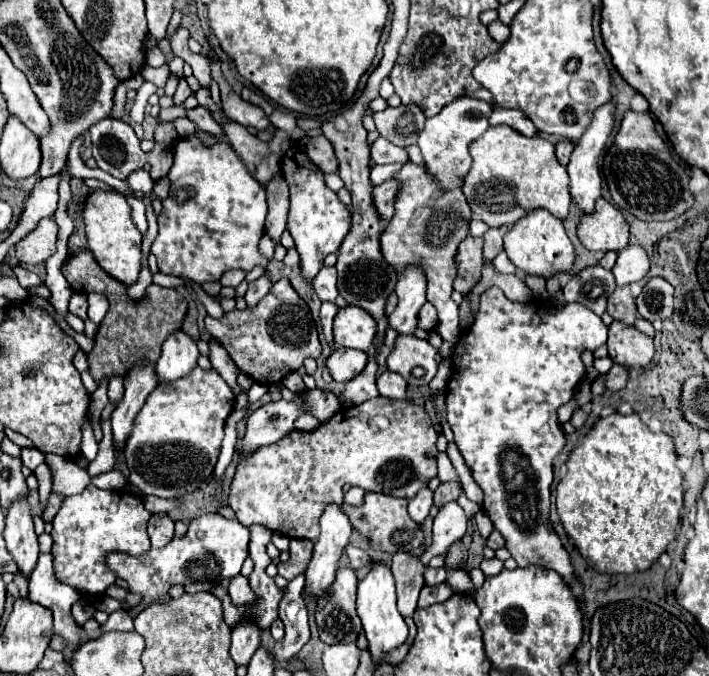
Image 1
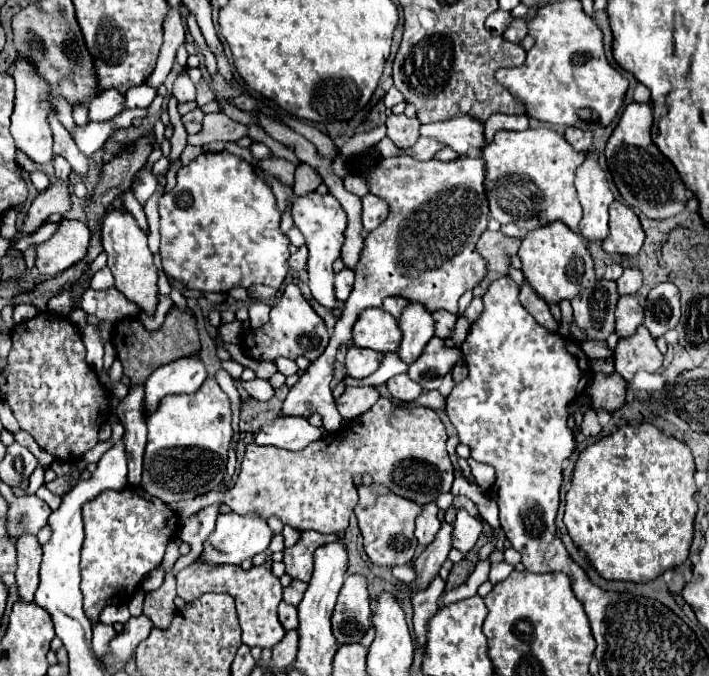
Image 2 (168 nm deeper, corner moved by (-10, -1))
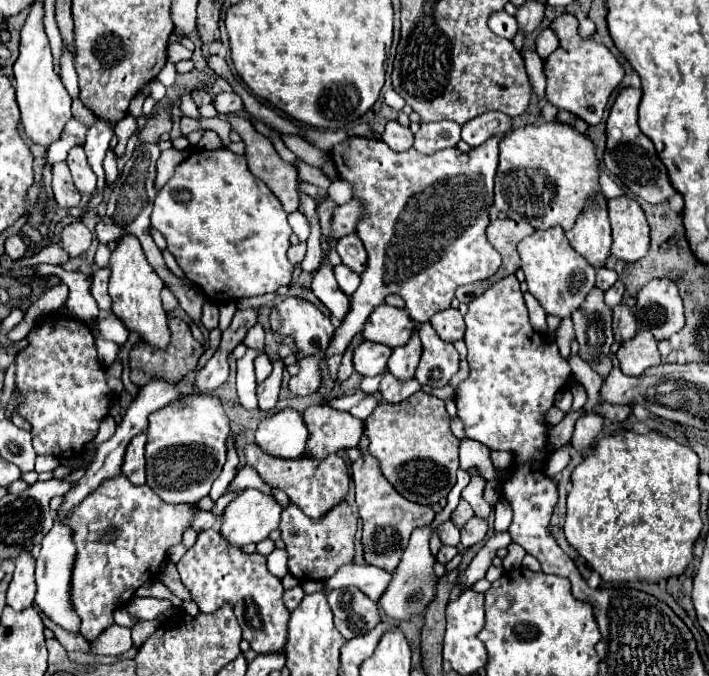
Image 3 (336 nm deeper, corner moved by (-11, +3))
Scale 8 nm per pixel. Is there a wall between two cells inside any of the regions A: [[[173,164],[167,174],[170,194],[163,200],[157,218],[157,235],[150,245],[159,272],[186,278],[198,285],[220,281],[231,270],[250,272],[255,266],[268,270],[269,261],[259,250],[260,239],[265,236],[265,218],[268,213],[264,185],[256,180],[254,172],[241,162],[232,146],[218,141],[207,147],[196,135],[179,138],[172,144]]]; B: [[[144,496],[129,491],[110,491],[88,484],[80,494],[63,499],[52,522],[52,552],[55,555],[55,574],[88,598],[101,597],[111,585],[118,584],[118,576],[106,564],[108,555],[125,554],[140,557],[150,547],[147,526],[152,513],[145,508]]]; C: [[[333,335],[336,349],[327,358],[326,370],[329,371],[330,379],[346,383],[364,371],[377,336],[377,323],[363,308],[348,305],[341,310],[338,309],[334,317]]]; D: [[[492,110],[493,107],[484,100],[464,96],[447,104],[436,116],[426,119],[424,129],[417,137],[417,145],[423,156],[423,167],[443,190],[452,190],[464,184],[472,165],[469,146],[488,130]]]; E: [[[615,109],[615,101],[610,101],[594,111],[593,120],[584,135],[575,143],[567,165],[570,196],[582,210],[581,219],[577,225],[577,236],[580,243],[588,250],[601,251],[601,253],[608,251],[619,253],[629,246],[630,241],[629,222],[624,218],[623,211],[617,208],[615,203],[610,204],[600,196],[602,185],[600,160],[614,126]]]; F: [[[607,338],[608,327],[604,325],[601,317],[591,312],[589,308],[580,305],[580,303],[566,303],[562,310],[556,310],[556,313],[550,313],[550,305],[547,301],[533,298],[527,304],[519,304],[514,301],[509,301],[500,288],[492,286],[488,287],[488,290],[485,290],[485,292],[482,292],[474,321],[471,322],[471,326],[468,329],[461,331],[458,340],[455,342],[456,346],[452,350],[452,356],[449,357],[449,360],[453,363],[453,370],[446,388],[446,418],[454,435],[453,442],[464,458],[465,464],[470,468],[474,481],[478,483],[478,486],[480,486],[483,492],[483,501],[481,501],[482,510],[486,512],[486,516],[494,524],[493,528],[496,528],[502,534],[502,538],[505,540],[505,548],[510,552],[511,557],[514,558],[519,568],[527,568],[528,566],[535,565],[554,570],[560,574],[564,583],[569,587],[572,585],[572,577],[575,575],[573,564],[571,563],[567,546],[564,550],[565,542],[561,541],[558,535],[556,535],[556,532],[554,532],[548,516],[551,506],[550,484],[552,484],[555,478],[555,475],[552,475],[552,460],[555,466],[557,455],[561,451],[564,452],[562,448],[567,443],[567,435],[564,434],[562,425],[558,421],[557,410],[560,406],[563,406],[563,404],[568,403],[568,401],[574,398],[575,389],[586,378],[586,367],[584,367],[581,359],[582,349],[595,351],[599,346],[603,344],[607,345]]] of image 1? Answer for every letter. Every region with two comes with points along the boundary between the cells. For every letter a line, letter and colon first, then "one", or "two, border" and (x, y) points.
A: one
B: one
C: two, border (336, 348), (338, 346), (352, 347), (369, 353)
D: one
E: two, border (601, 197), (595, 201), (594, 210), (591, 214), (582, 215)
F: one

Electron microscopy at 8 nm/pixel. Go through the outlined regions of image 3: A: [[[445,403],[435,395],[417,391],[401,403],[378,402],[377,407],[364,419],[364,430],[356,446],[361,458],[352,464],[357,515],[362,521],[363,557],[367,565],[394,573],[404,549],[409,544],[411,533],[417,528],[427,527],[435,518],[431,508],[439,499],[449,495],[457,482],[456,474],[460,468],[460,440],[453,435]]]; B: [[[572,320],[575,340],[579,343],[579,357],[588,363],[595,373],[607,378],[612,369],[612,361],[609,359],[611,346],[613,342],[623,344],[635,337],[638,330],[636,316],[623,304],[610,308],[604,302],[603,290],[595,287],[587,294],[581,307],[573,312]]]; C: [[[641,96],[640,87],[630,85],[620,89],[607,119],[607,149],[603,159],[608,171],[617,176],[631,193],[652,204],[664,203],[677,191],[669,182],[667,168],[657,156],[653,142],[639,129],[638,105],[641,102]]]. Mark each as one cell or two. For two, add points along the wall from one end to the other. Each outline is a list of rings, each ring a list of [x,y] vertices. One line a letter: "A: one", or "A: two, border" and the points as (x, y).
A: two, border (365, 431), (367, 450), (378, 461), (384, 478), (408, 500), (430, 506)
B: two, border (612, 308), (611, 331), (614, 341)
C: one

